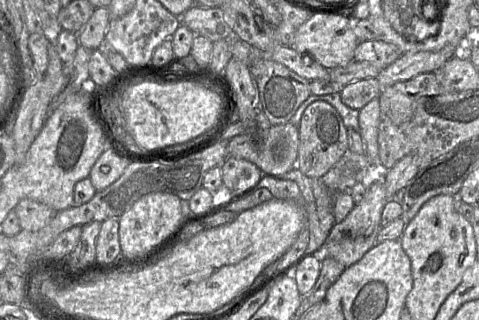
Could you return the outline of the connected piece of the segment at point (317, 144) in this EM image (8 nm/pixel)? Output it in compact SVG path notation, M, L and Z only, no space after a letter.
M316 101L310 104L299 125L297 169L313 178L323 177L344 156L348 148L348 129L338 111L329 103Z

